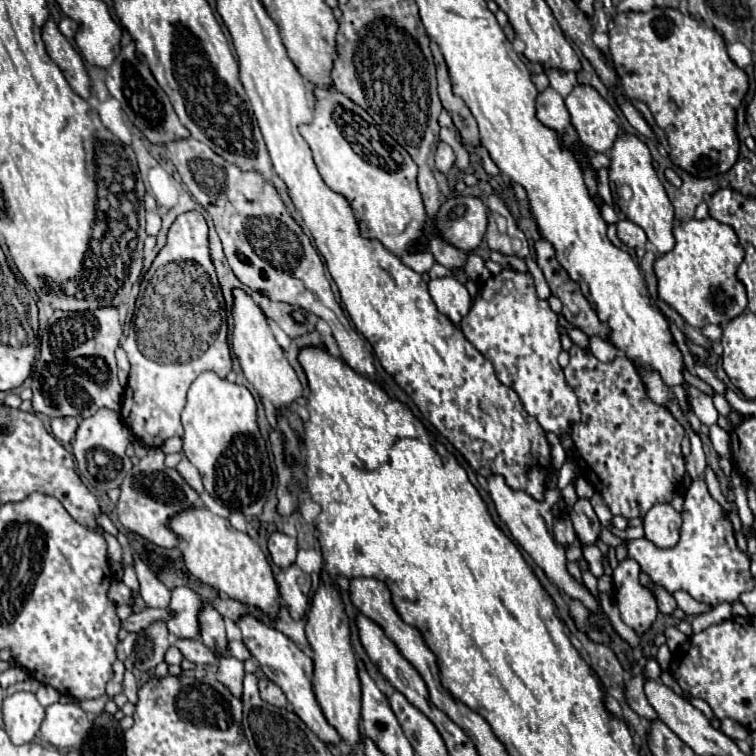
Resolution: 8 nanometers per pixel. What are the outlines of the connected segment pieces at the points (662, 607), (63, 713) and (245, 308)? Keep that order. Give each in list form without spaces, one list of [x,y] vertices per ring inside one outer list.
[[[653,585],[653,593],[655,593],[655,601],[657,601],[659,611],[665,613],[665,615],[671,615],[673,609],[677,607],[673,595],[671,595],[667,589],[663,589],[661,585]]]
[[[53,703],[47,707],[39,737],[43,743],[51,743],[57,749],[69,749],[81,745],[89,727],[89,717],[79,705]]]
[[[239,287],[231,291],[233,295],[233,351],[239,359],[239,365],[247,377],[247,381],[255,387],[259,395],[269,399],[277,409],[285,409],[301,395],[301,383],[293,371],[293,367],[285,359],[285,351],[275,341],[265,315],[259,305]]]

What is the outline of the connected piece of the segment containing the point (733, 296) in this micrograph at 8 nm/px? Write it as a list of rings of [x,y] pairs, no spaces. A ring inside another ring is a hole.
[[[707,217],[703,221],[689,219],[673,229],[677,239],[673,251],[657,257],[655,275],[659,281],[659,297],[677,309],[677,313],[693,327],[709,323],[723,325],[747,307],[747,293],[743,283],[735,277],[737,267],[743,261],[743,247],[737,241],[735,231],[729,225]]]

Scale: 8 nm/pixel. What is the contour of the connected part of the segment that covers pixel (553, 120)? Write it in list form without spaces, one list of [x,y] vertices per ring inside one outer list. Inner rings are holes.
[[[547,87],[543,93],[539,93],[535,105],[537,105],[537,119],[541,123],[545,123],[549,129],[557,131],[561,135],[565,147],[571,149],[573,145],[579,143],[577,133],[575,133],[571,119],[569,119],[569,111],[565,107],[565,101],[557,91]]]

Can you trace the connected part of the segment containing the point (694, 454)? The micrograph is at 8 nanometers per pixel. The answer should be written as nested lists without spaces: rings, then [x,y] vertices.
[[[685,427],[687,435],[691,437],[691,453],[685,457],[685,467],[687,467],[687,473],[691,479],[699,479],[705,475],[705,453],[703,453],[703,445],[701,445],[701,439],[697,433],[689,431],[689,427]]]

